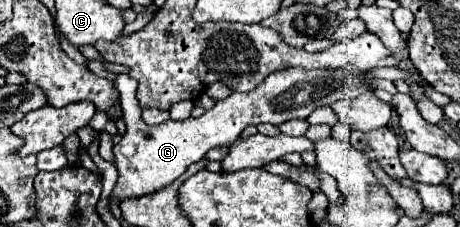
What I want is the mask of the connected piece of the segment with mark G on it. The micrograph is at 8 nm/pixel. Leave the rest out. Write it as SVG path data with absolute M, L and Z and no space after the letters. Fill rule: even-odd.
M286 68L270 74L258 88L252 92L232 92L228 98L218 100L214 108L204 112L200 118L186 118L182 122L168 120L162 126L148 126L138 116L138 100L136 88L138 82L128 74L116 74L114 86L120 94L122 116L126 122L126 134L114 146L114 166L118 170L118 180L114 192L108 198L110 202L124 202L128 198L142 198L144 194L152 194L162 186L170 186L184 170L202 160L208 150L216 146L230 146L240 138L246 126L258 126L260 122L282 124L294 118L306 118L318 106L332 106L344 98L356 98L366 92L368 82L360 82L358 76L362 72L354 70L300 70Z

